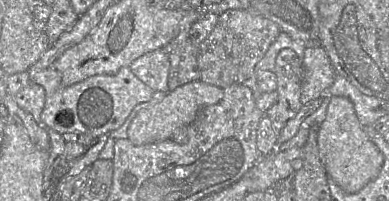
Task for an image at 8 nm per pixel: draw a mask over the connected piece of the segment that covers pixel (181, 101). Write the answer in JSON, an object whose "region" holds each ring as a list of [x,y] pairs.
{"region":[[[200,79],[179,86],[169,91],[162,101],[136,115],[128,129],[128,139],[135,146],[173,139],[175,134],[195,119],[202,108],[218,103],[223,95],[223,88],[207,84]]]}

